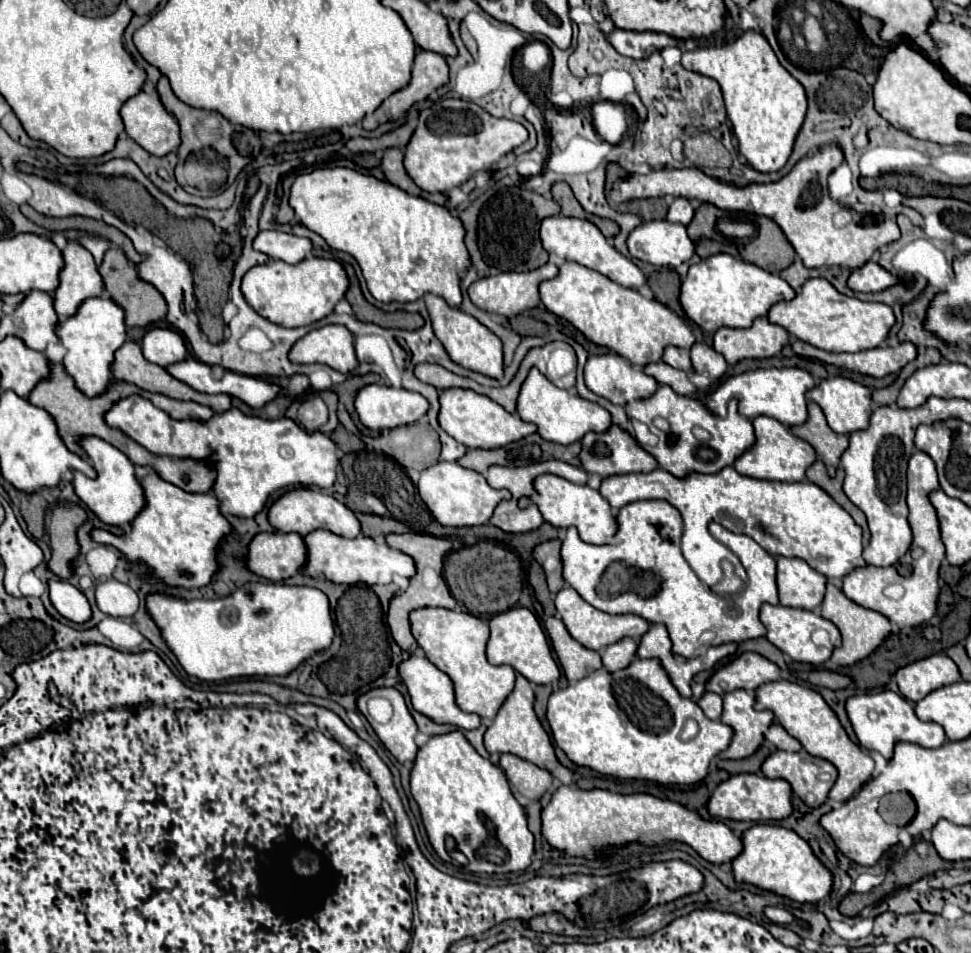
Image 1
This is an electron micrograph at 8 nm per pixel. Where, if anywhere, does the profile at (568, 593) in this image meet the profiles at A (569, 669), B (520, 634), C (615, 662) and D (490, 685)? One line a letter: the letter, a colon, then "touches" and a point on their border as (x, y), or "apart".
A: touches (573, 637)
B: apart
C: touches (617, 641)
D: apart

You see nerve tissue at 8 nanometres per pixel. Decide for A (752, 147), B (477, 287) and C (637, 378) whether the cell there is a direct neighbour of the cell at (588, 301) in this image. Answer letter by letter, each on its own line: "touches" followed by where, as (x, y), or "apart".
A: apart
B: touches (546, 280)
C: touches (625, 358)

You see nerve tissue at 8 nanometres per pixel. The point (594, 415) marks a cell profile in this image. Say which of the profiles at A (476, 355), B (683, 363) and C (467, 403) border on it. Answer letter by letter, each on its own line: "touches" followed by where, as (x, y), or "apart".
A: apart
B: apart
C: touches (527, 421)

